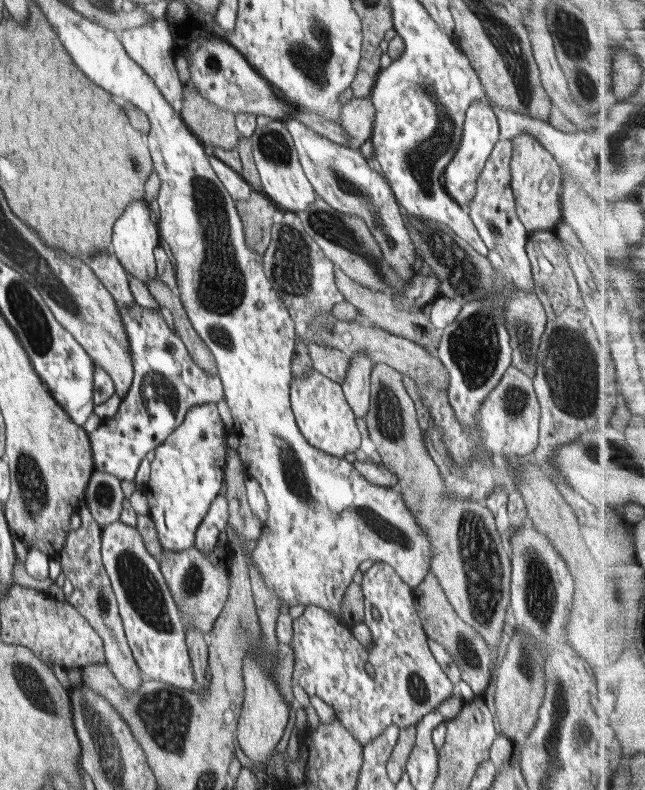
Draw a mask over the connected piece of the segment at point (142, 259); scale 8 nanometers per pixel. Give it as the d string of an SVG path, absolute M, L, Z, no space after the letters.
M145 199L134 200L128 204L122 216L114 222L114 230L112 230L113 254L116 254L124 270L134 278L138 278L144 285L148 280L157 278L154 248L159 245L159 230L150 213L151 210Z

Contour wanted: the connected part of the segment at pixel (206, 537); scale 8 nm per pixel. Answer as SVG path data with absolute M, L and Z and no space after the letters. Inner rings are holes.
M226 494L218 495L210 504L208 514L196 529L194 546L204 554L210 554L216 547L220 531L228 526L230 504Z

